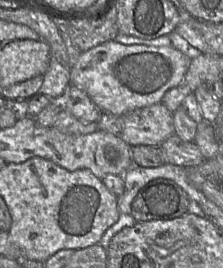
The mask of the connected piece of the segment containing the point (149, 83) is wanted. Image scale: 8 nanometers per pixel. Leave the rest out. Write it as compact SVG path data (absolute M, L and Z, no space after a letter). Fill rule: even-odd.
M114 40L107 41L81 53L78 61L71 68L70 85L86 92L103 113L124 116L135 109L161 103L164 94L182 82L190 60L172 45L149 47L145 45L123 45Z

